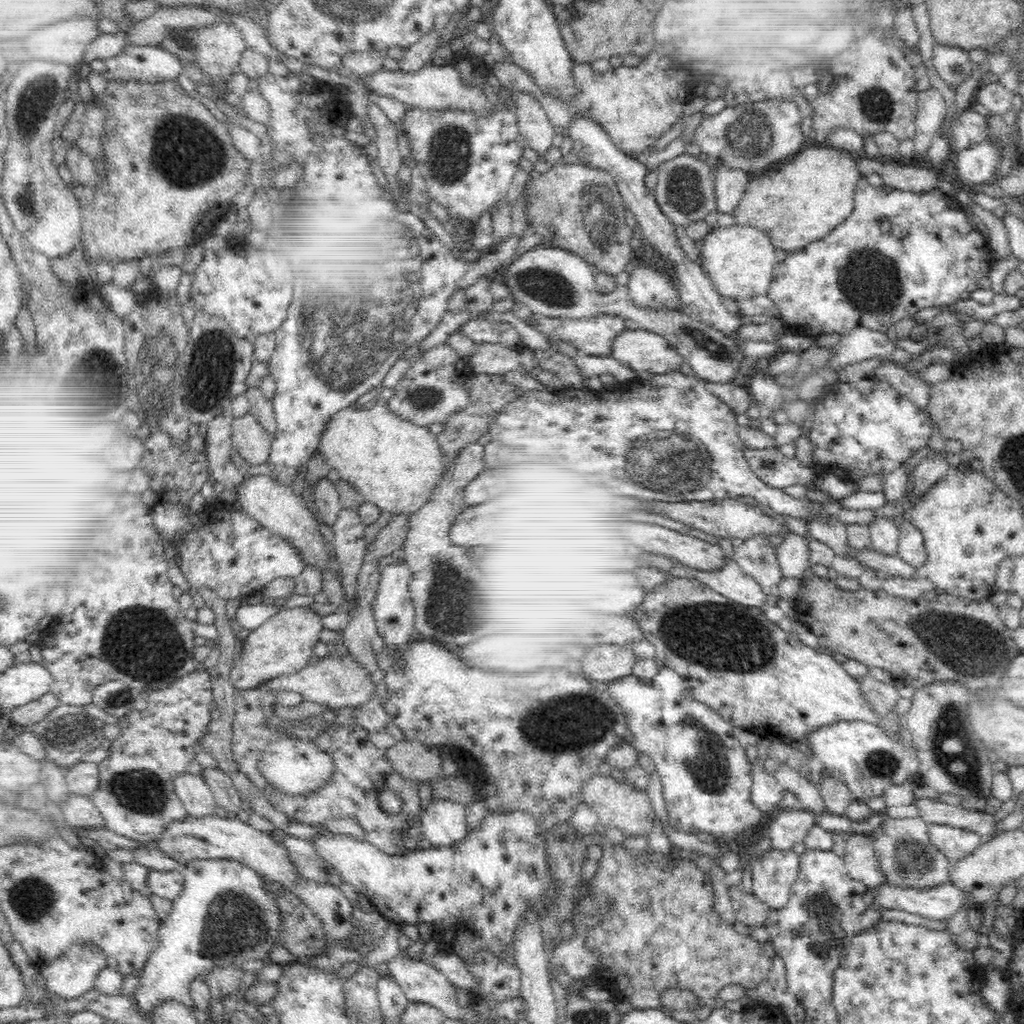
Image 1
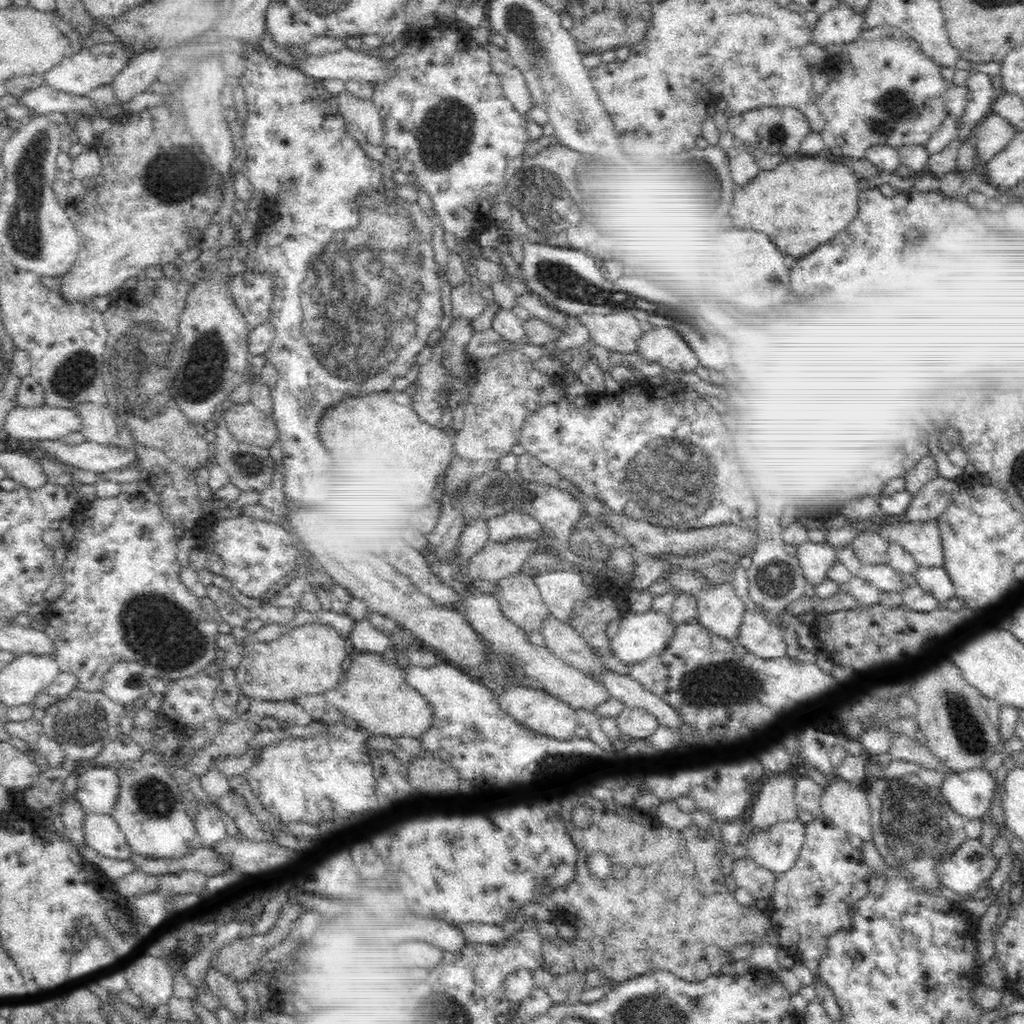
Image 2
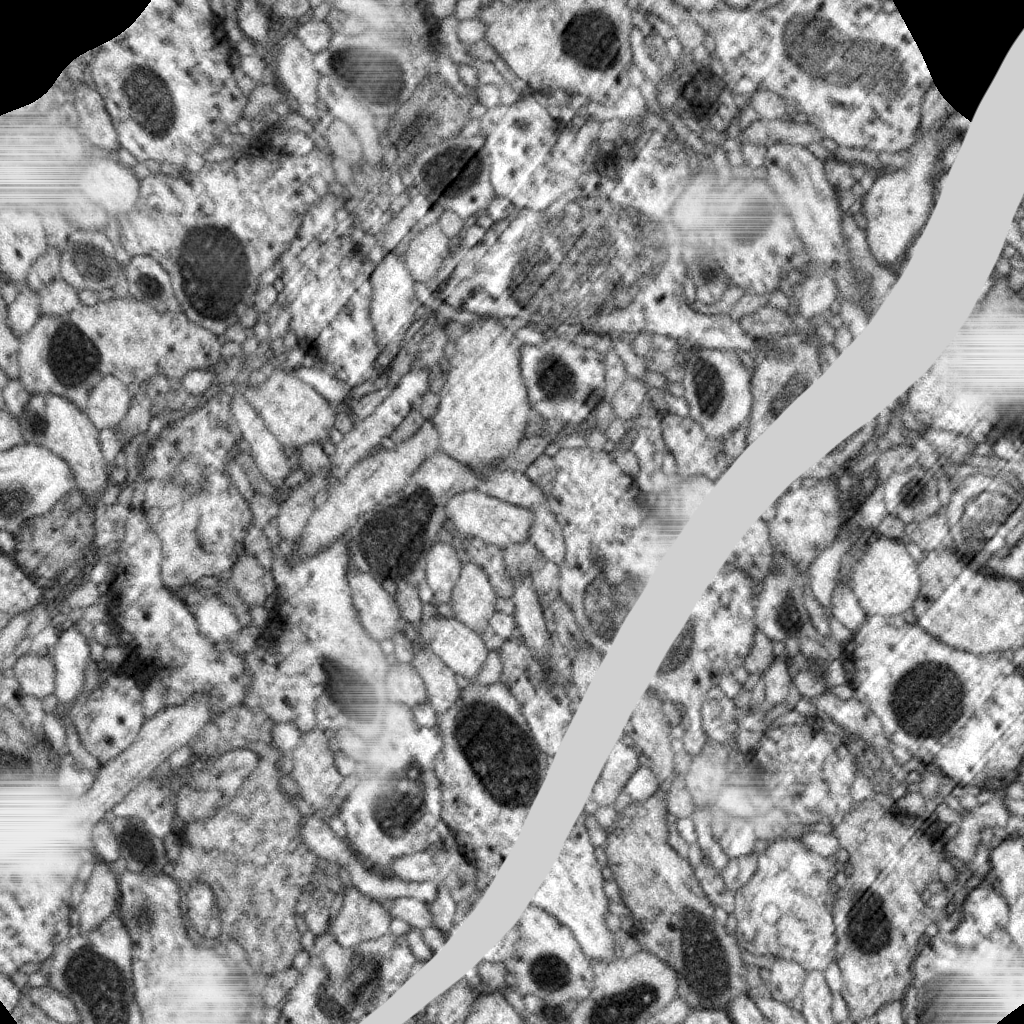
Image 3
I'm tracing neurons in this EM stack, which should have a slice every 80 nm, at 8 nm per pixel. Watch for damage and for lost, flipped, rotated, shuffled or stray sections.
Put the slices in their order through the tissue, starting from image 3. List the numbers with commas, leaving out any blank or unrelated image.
3, 1, 2

